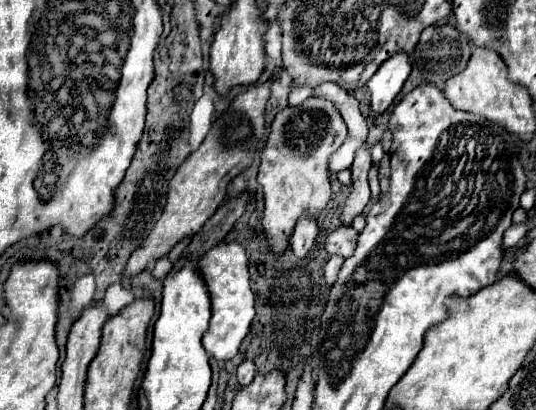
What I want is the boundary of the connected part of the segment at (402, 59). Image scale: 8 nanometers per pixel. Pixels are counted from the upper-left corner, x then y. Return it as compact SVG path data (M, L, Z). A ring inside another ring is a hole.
M397 53L395 57L387 59L379 67L375 77L371 77L371 81L367 83L367 89L371 93L371 109L375 113L387 111L387 107L401 91L409 73L411 73L411 63L409 63L409 55L405 53Z

